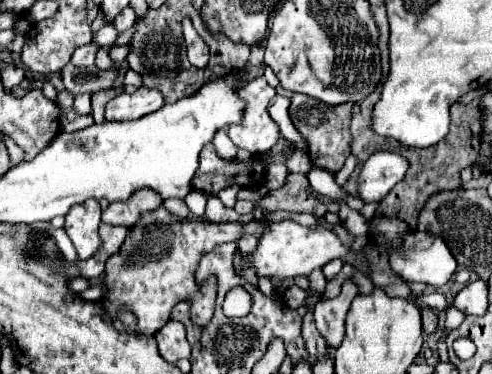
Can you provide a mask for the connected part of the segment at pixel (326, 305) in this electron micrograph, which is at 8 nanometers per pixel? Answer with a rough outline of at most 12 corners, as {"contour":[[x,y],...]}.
{"contour":[[347,279],[335,299],[319,301],[315,325],[331,349],[343,341],[345,315],[357,293]]}

